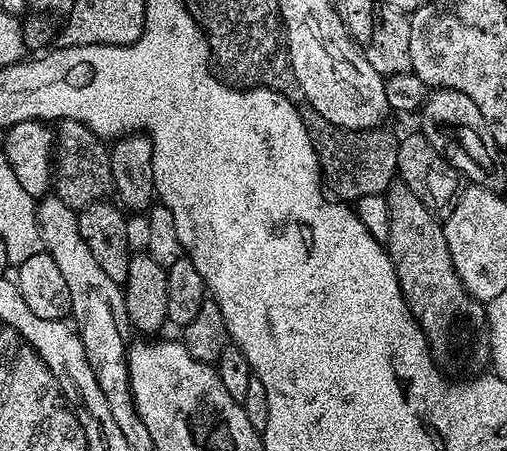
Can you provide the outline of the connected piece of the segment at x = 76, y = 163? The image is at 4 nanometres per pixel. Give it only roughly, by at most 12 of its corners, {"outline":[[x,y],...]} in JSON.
{"outline":[[56,120],[51,187],[74,209],[113,191],[106,140]]}

